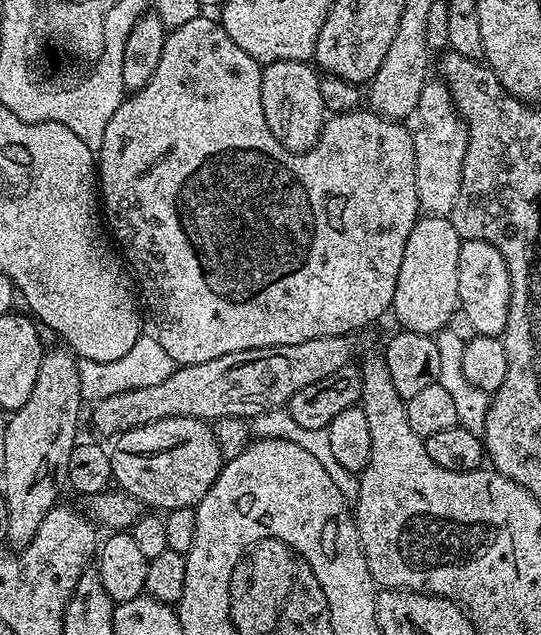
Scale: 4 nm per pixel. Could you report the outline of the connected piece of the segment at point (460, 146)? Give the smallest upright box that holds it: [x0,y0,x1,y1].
[413,80,468,218]

